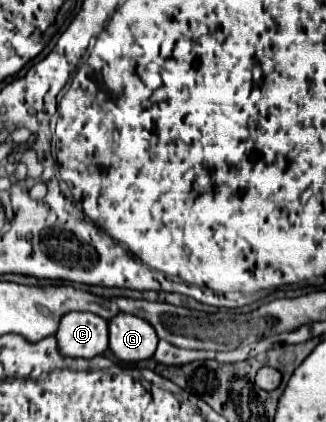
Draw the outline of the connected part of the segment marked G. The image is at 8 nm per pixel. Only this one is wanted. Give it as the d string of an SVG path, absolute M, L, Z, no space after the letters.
M117 314L109 320L109 348L121 362L149 360L157 348L157 334L151 324L133 314Z

